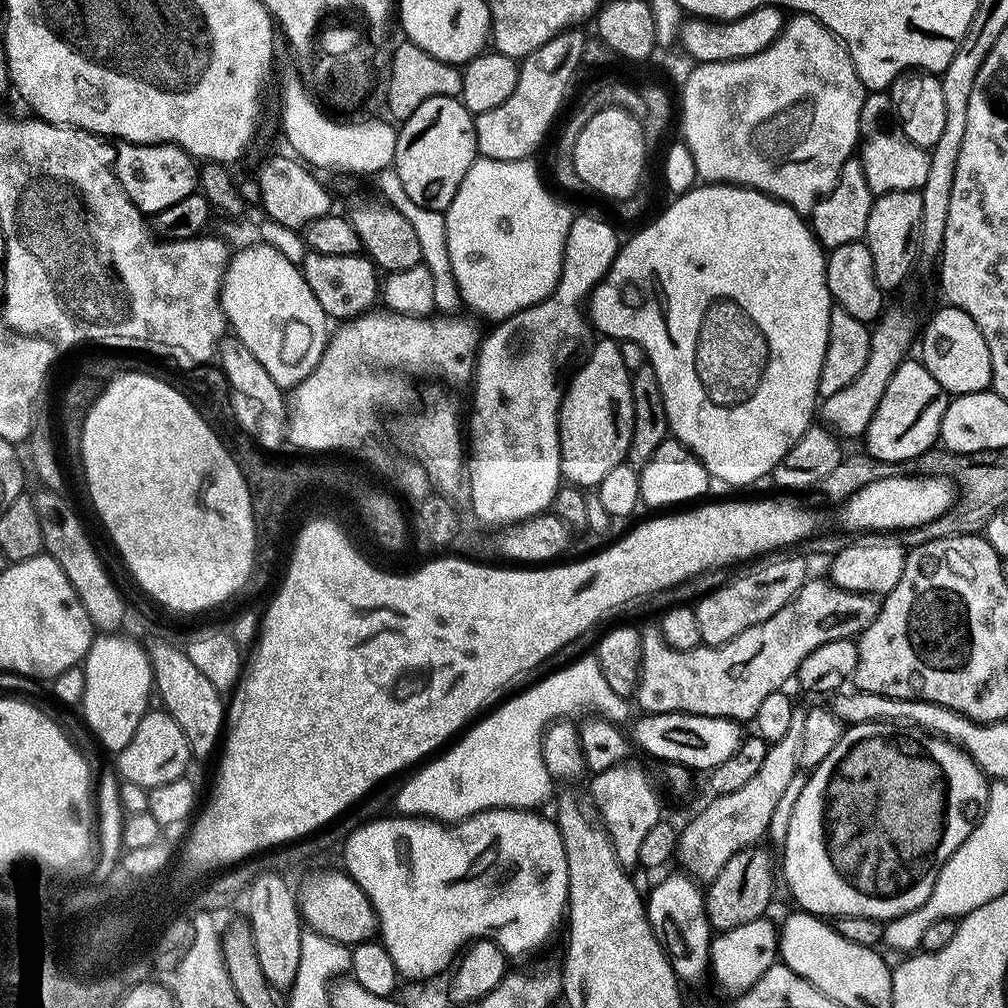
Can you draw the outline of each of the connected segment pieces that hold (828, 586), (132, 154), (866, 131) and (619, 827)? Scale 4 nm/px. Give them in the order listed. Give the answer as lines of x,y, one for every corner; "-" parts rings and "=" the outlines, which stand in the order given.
809,578
798,590
798,594
778,614
766,618
766,622
758,622
758,626
750,626
750,630
742,630
738,638
725,644
701,646
690,650
674,650
662,638
659,627
644,628
642,638
642,662
640,663
640,681
636,687
635,703
640,703
639,711
650,712
685,712
695,716
713,716
737,722
751,721
758,714
758,706
762,706
766,694
774,694
785,687
787,680
796,675
798,666
802,666
802,658
810,654
810,650
818,650
826,642
846,640
859,637
870,622
880,613
881,601
864,592
842,590
827,579
=
126,144
116,148
116,177
134,206
138,206
145,214
155,214
174,206
174,202
182,202
191,192
198,188
198,164
193,157
180,149
176,144
=
884,90
869,91
862,102
858,159
873,197
898,190
914,192
923,189
932,161
929,149
919,148
906,138
906,130
902,130
892,107
892,97
=
632,763
616,764
613,768
595,773
588,784
589,794
587,793
601,824
608,832
608,837
612,839
618,858
626,866
639,865
638,850
642,846
642,841
646,839
650,826
662,819
660,796
656,793
647,770

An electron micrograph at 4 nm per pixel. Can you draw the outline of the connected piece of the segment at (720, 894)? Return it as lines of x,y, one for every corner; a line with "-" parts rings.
753,846
742,849
738,854
734,854
734,858
730,858
730,862
726,862
726,866
717,874
707,885
706,891
702,896
704,913
708,916
708,923
712,925
717,933
730,930
734,926
746,926
746,922
754,922
761,919
765,915
764,912
772,904
772,891
776,888
776,880
772,875
777,875
778,868
772,865
772,856
766,849
760,848
764,846

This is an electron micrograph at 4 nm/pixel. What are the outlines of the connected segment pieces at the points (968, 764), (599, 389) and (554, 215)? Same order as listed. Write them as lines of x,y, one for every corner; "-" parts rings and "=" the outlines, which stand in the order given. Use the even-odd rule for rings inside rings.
873,722
871,724
854,724
845,727
844,733
838,738
838,746
822,758
817,768
807,773
808,781
802,786
802,794
798,794
798,802
794,806
794,814
790,817
790,830
786,834
782,851
784,851
784,868
782,864
782,880
788,883
792,896
797,900
803,911
810,912
821,918
835,918
838,916
861,916
862,918
874,918
881,922
887,922
905,916
910,910
922,906
926,898
930,898
930,890
934,890
934,882
938,882
938,874
942,866
966,842
968,835
974,830
976,821
984,813
984,807
988,801
989,777
964,753
964,749
942,736
933,736
922,728
913,727
912,736
903,732
903,727
892,722
=
600,338
597,341
588,361
577,370
576,377
567,381
559,410
561,474
569,485
575,485
581,490
595,489
602,478
606,478
606,474
614,470
614,466
625,463
634,430
632,378
626,362
622,362
620,345
612,338
=
477,157
477,160
471,164
470,170
466,172
465,178
462,178
462,183
458,188
458,192
451,200
450,206
444,211
447,250
449,251
451,269
454,271
455,281
458,282
461,301
467,309
468,307
472,308
473,310
470,310
473,313
492,318
494,322
505,320
505,318
510,317
514,313
518,313
518,311
522,309
540,303
540,301
551,295
560,280
563,250
574,214
573,211
570,212
548,192
534,163
536,162
531,159
515,160
514,162
498,162
497,159

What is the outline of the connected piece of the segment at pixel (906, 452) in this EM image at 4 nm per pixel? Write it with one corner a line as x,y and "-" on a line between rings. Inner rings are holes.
916,358
905,359
898,370
894,370
886,386
886,394
882,394
882,402
878,402
874,418
870,418
868,431
862,437
863,447
874,459
886,462
902,462
922,454
940,439
942,414
949,399
949,393
934,382
924,363

